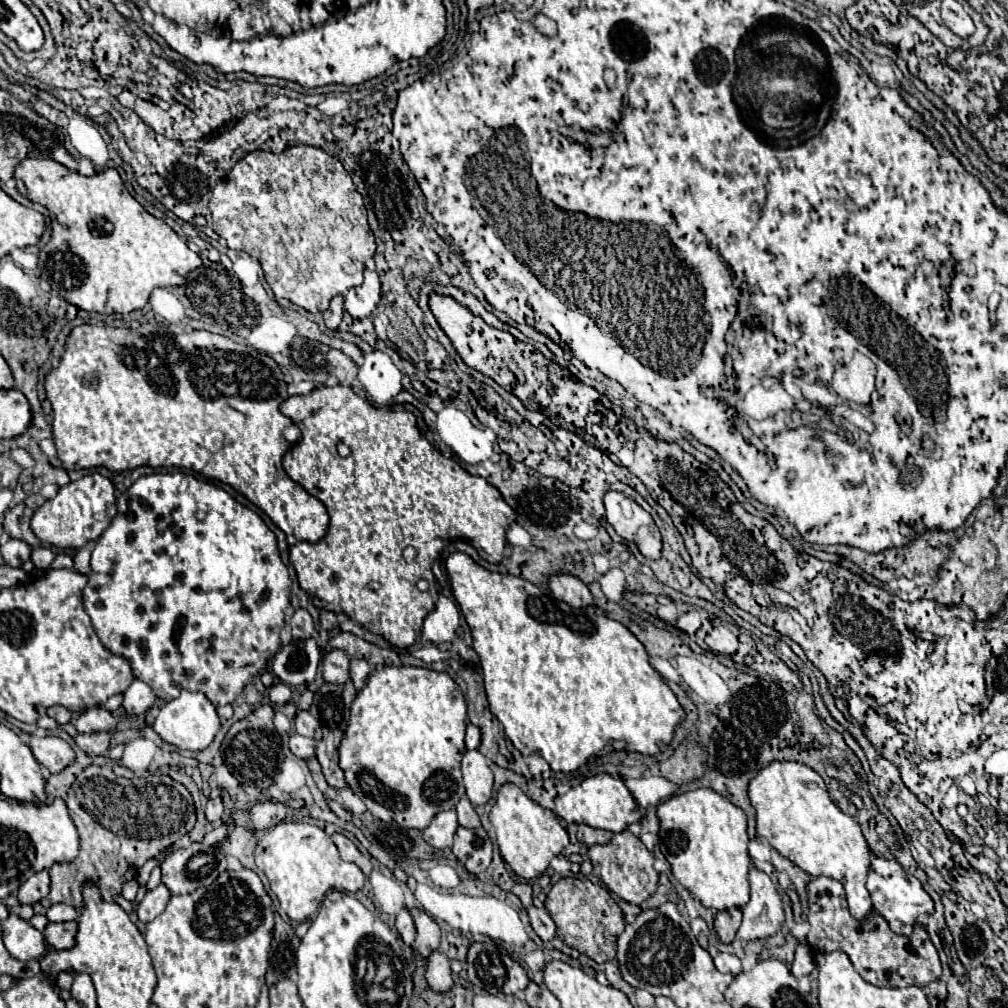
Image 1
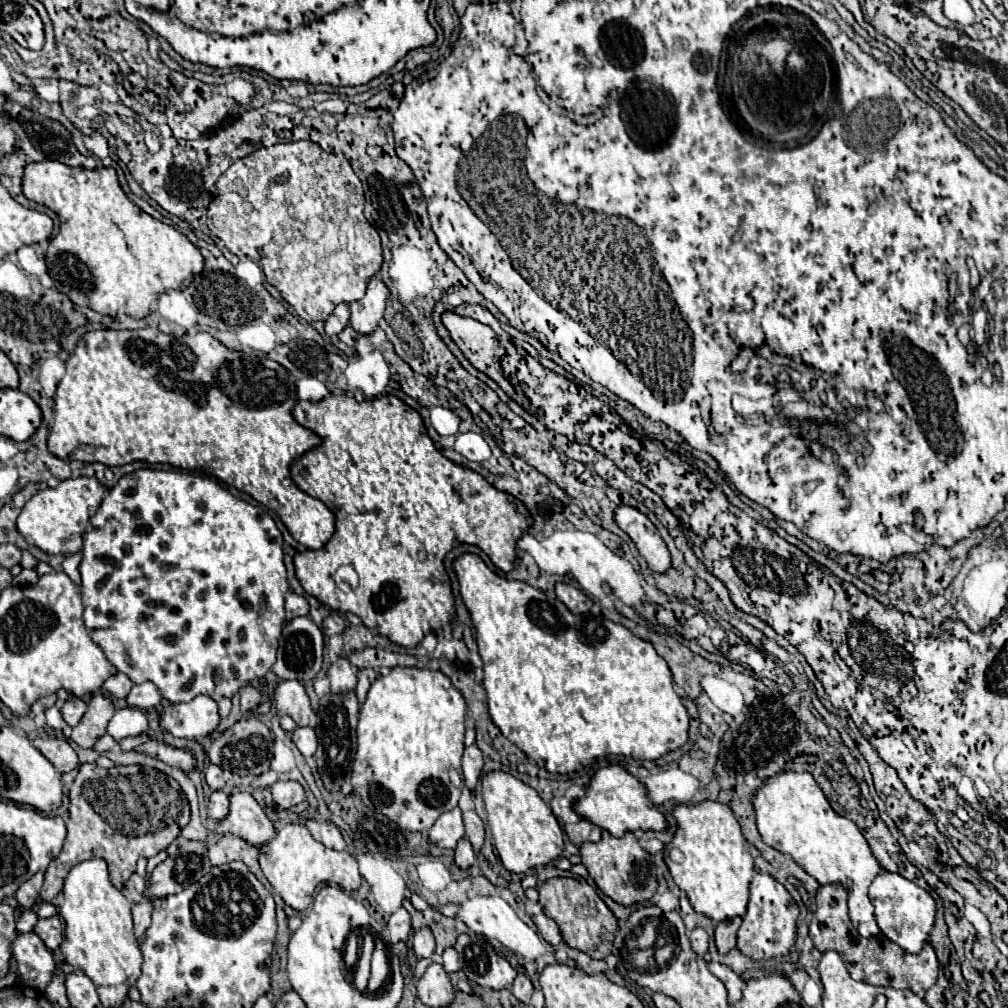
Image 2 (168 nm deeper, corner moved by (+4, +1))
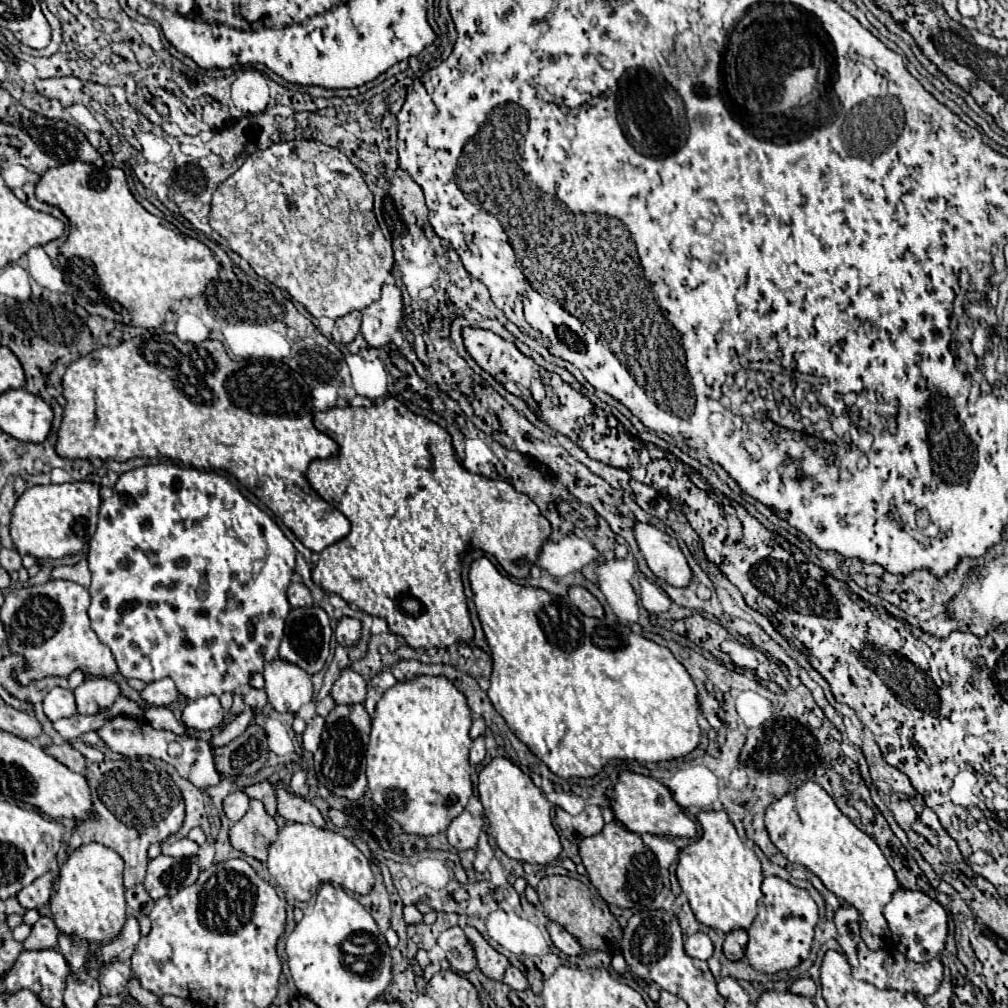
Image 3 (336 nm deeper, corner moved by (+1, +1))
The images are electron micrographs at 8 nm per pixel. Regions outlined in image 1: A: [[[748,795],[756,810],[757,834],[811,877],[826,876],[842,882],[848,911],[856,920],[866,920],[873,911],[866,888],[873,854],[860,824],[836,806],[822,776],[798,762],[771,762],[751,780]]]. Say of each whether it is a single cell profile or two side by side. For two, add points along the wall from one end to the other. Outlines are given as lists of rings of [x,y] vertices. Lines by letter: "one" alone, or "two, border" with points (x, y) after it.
A: one

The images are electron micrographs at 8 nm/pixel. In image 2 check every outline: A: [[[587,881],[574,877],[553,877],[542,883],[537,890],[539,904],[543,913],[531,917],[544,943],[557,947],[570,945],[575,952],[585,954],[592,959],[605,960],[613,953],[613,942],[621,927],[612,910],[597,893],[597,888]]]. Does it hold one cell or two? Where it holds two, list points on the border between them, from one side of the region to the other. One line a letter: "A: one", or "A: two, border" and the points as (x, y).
A: two, border (543, 913), (555, 923), (564, 944)

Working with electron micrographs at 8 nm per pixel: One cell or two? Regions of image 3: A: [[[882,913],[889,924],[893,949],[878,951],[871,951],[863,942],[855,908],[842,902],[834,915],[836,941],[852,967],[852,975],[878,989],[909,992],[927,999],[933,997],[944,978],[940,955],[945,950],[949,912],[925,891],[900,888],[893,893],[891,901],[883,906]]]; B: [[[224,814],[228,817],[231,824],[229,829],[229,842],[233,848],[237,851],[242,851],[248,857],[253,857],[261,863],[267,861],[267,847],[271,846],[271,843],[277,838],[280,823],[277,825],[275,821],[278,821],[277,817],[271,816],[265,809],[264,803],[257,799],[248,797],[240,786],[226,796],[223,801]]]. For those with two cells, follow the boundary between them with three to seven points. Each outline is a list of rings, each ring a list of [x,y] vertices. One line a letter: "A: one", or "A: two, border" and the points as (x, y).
A: two, border (893, 949), (900, 951), (910, 960), (916, 962), (939, 958)
B: two, border (250, 798), (247, 810), (238, 820), (232, 822)

